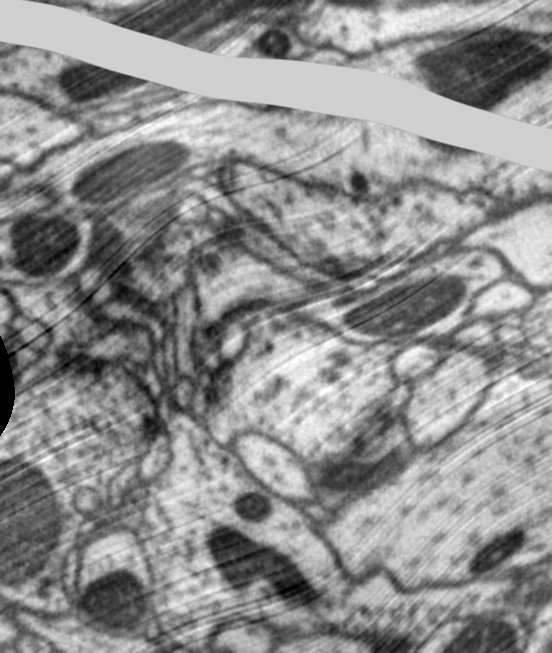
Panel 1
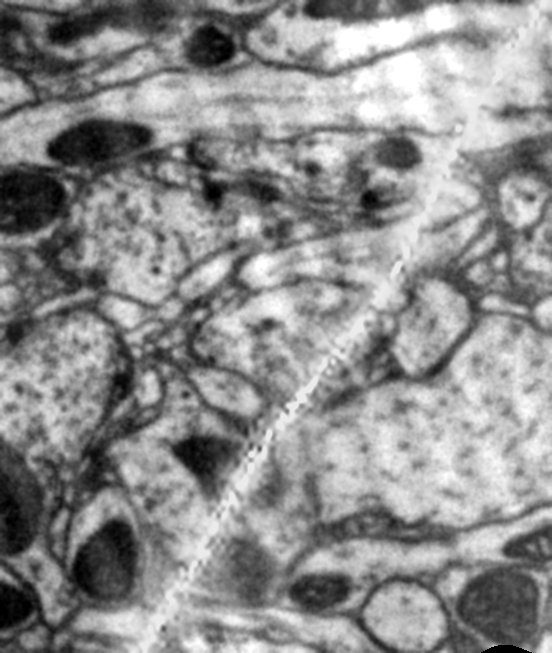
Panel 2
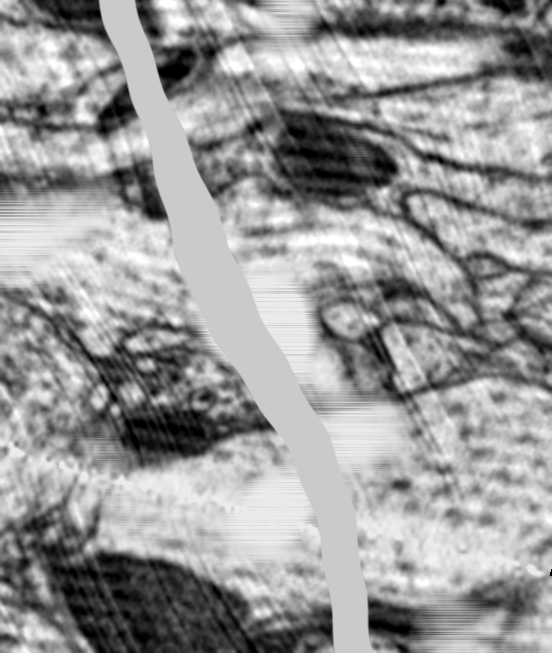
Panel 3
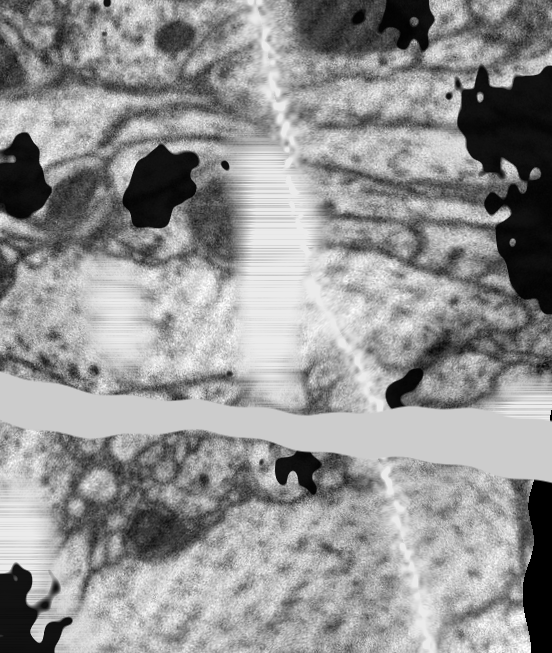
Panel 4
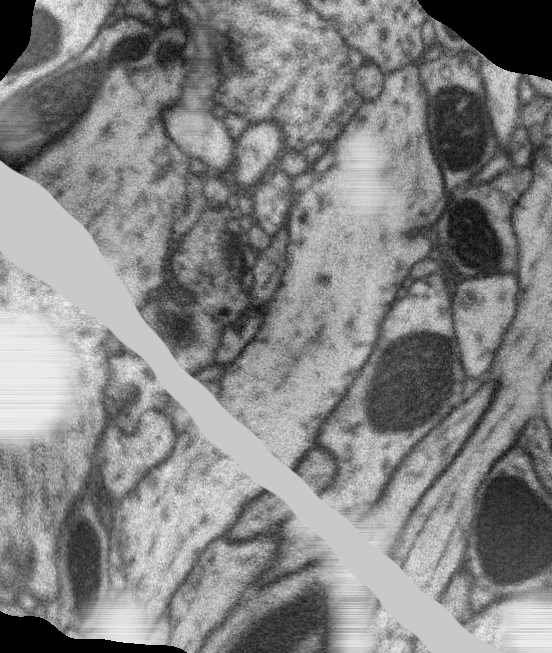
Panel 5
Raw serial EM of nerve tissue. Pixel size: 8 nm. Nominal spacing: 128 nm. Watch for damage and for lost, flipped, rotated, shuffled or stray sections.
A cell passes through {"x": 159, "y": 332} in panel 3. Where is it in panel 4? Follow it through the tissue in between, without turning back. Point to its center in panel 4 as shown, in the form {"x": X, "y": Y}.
{"x": 125, "y": 447}

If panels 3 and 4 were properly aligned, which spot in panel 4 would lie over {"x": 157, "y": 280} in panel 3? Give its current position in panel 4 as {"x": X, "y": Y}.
{"x": 167, "y": 323}

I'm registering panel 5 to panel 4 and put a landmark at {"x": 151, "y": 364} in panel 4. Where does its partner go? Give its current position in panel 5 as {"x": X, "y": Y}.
{"x": 309, "y": 255}

